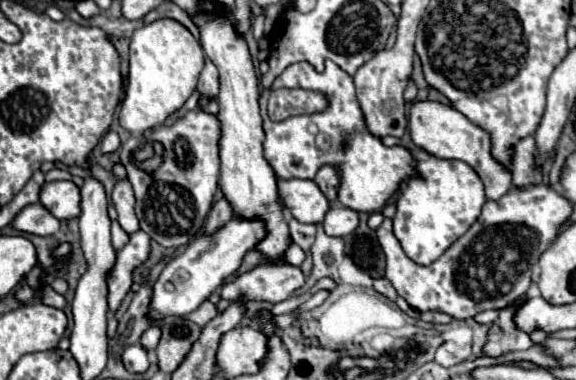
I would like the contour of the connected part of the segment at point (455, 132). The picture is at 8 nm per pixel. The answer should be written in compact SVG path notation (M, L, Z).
M421 100L413 102L409 110L409 134L411 140L427 150L429 154L437 158L449 158L449 160L463 160L467 162L483 180L485 184L485 196L489 200L497 200L503 194L509 192L511 188L511 172L501 166L493 156L491 156L491 142L489 134L475 126L465 114L455 110L453 106L441 104L441 102L431 102L431 100Z

